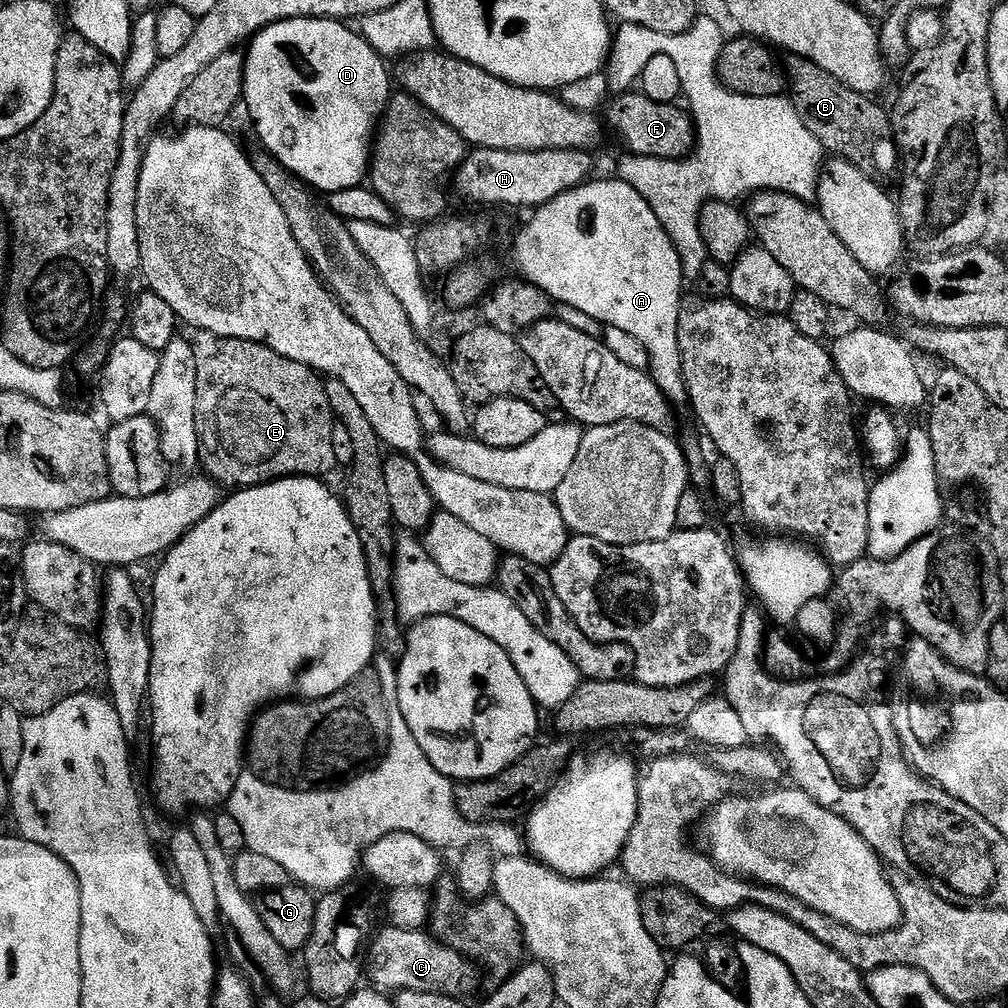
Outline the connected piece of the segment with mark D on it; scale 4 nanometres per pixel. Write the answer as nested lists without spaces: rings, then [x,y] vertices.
[[[323,18],[279,20],[251,37],[248,56],[246,52],[242,60],[242,104],[248,107],[248,116],[264,143],[263,151],[320,194],[359,188],[365,183],[373,136],[393,91],[385,57],[374,51],[359,31],[351,32],[348,27],[339,20]]]

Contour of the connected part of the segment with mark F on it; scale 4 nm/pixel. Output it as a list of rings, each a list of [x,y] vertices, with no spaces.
[[[628,90],[617,95],[617,100],[612,105],[609,103],[608,124],[612,127],[612,132],[625,144],[627,151],[633,156],[653,156],[659,160],[680,160],[689,155],[694,147],[694,125],[683,107],[676,108],[675,103],[659,104],[636,90]]]

